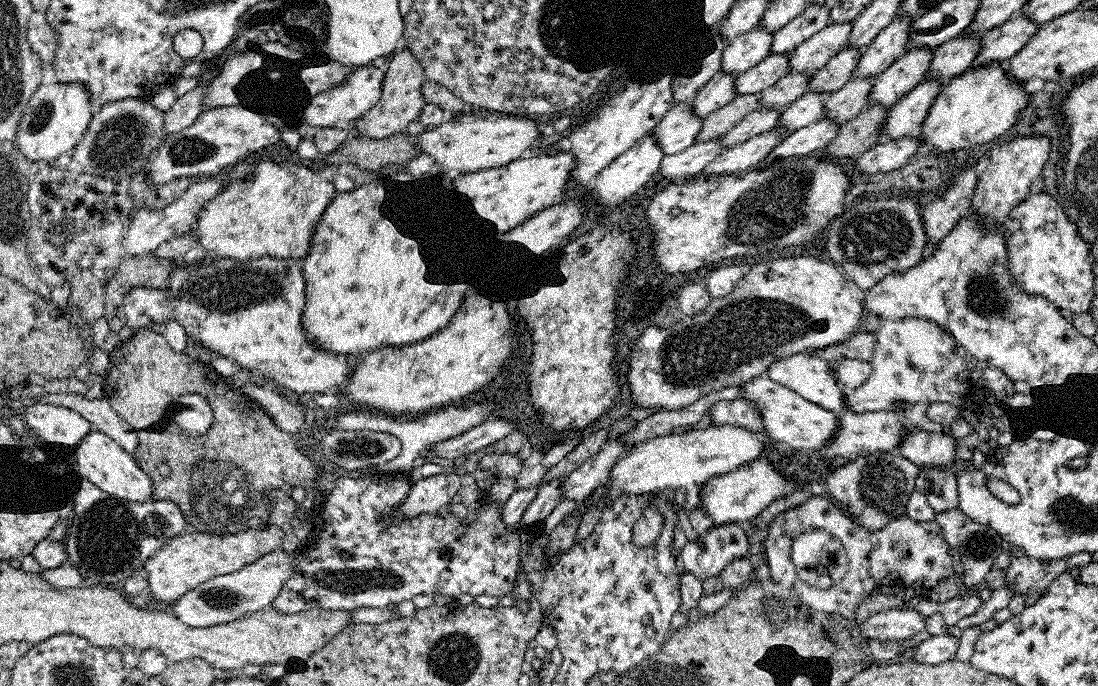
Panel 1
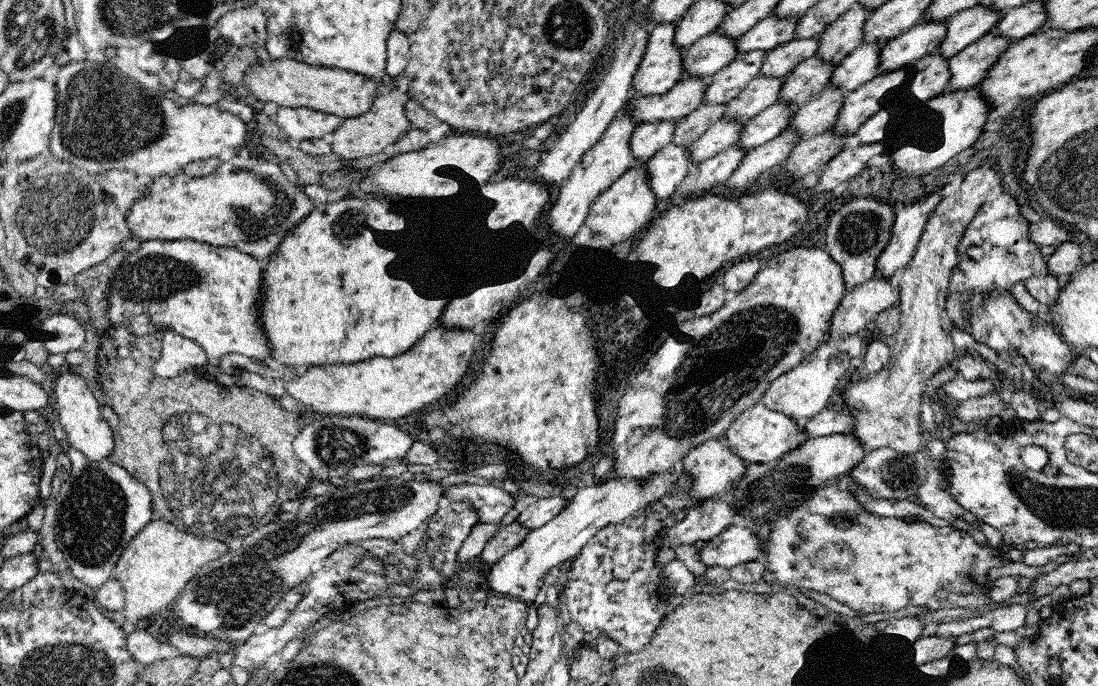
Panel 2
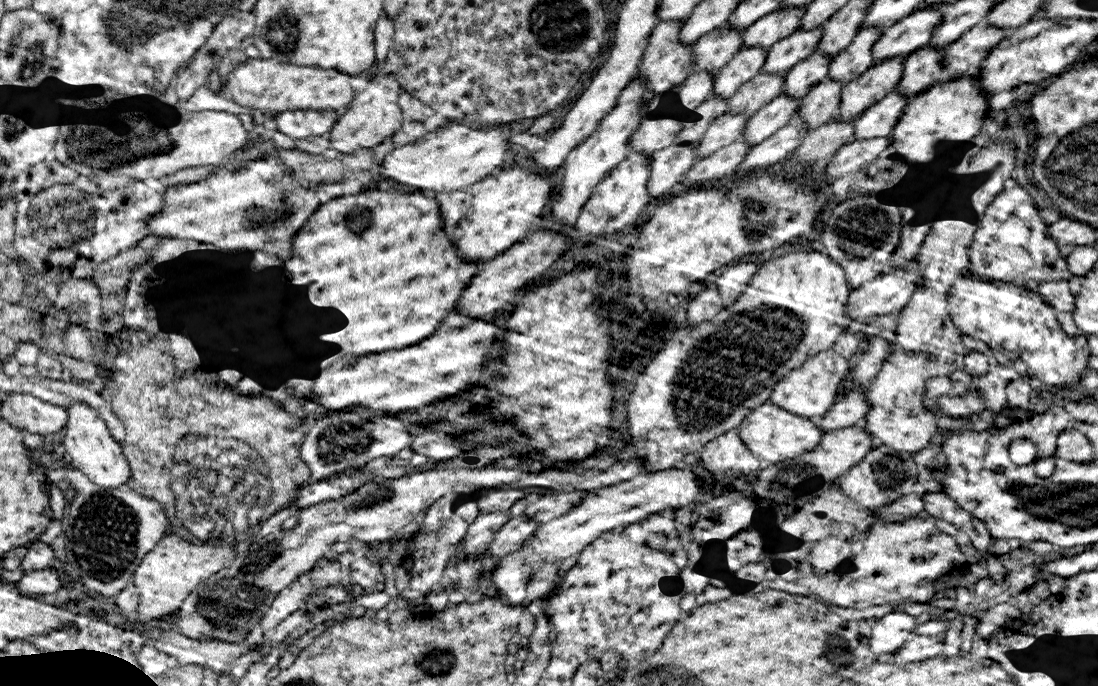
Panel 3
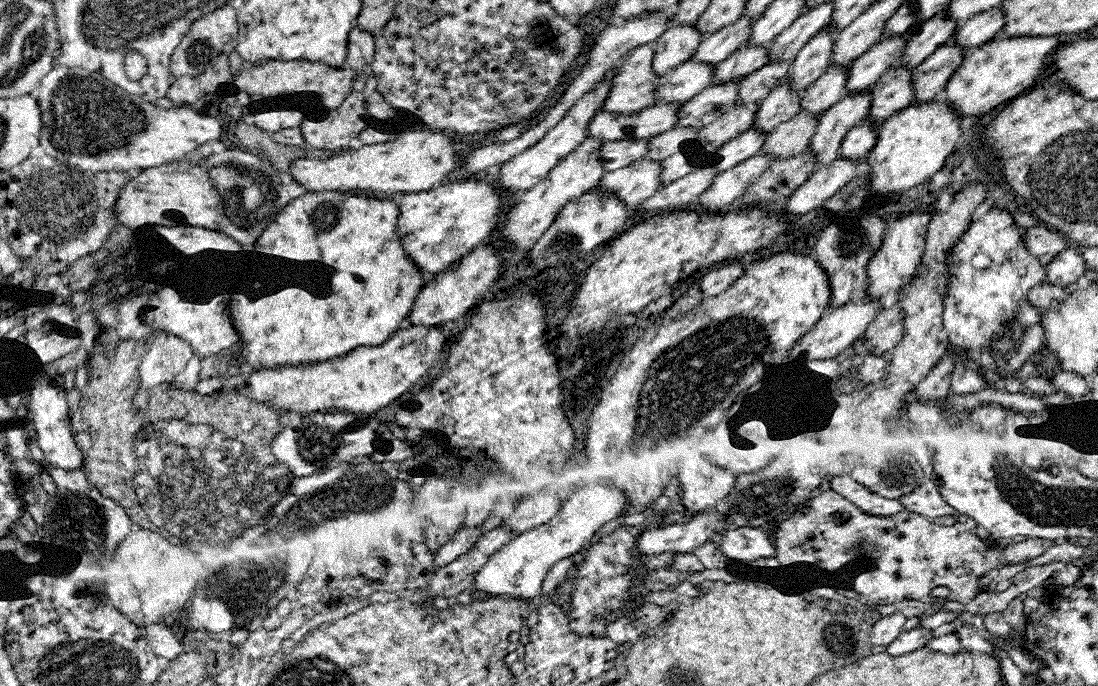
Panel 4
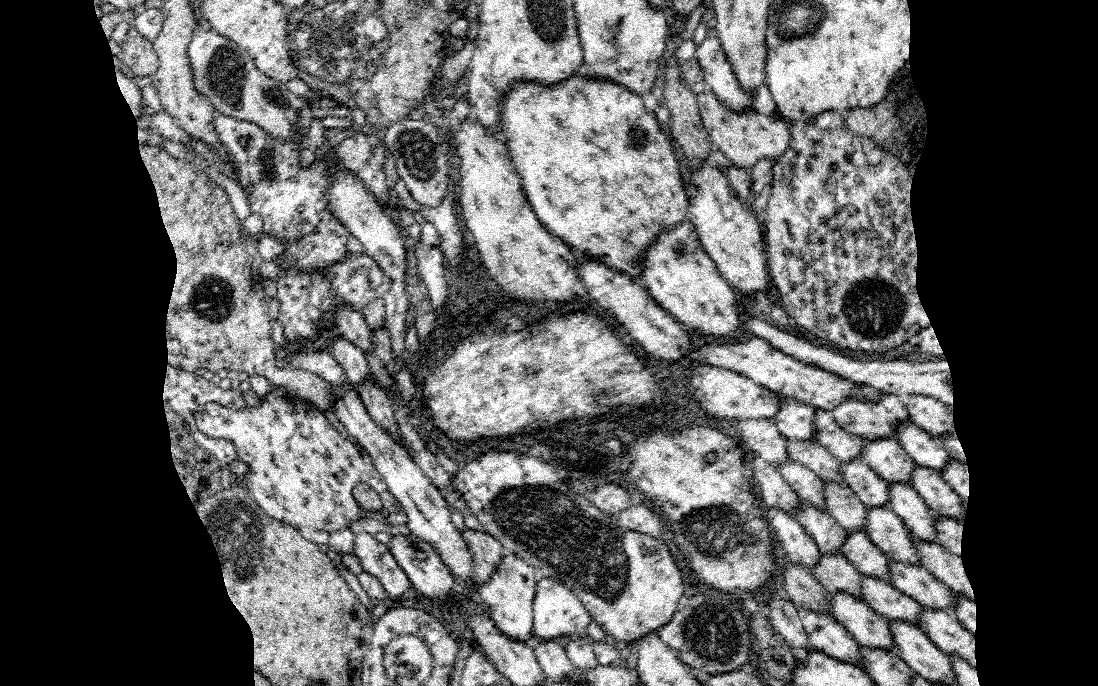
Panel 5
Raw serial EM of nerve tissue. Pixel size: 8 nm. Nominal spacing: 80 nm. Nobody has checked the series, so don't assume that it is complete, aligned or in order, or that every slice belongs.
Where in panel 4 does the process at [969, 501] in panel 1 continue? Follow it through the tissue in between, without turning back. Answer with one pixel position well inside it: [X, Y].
[983, 478]

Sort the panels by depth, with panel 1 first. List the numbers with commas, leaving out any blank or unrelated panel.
1, 5, 3, 2, 4

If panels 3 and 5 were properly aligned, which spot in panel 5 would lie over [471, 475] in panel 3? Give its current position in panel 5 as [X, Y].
[398, 284]

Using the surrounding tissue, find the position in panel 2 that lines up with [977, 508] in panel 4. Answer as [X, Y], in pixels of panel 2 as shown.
[984, 509]

